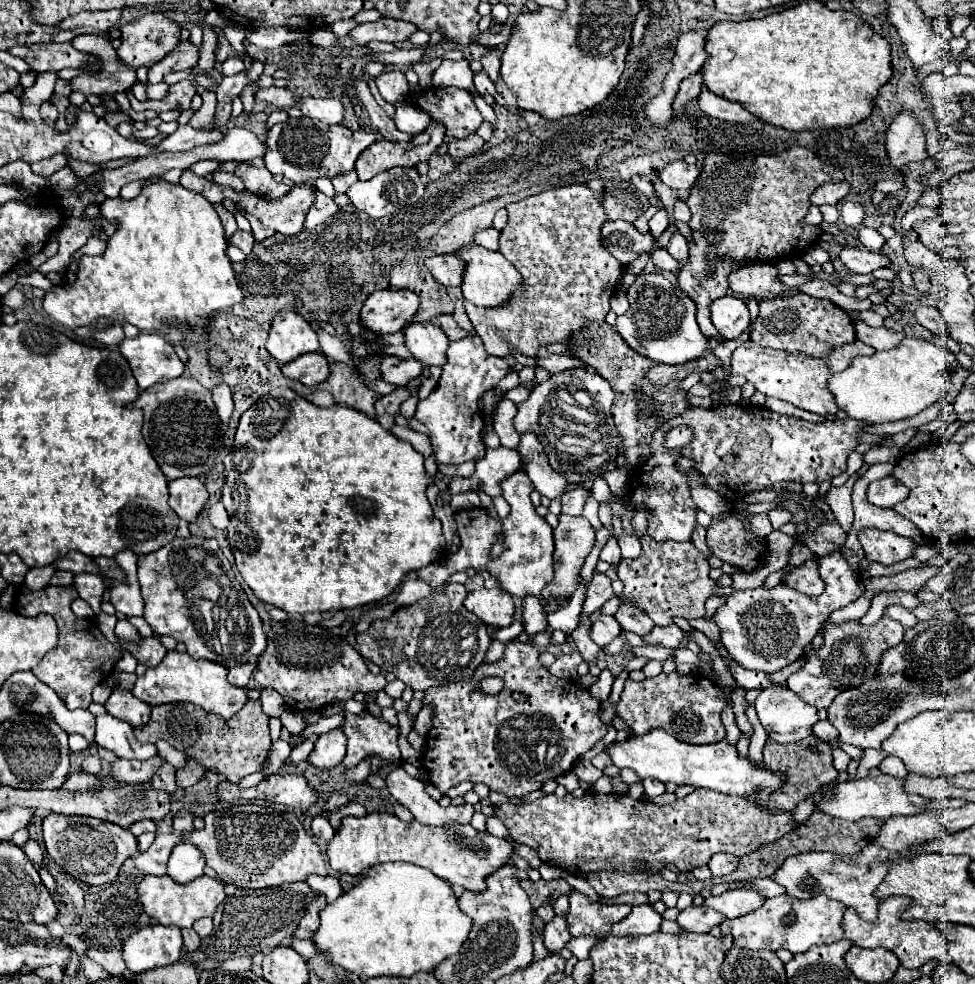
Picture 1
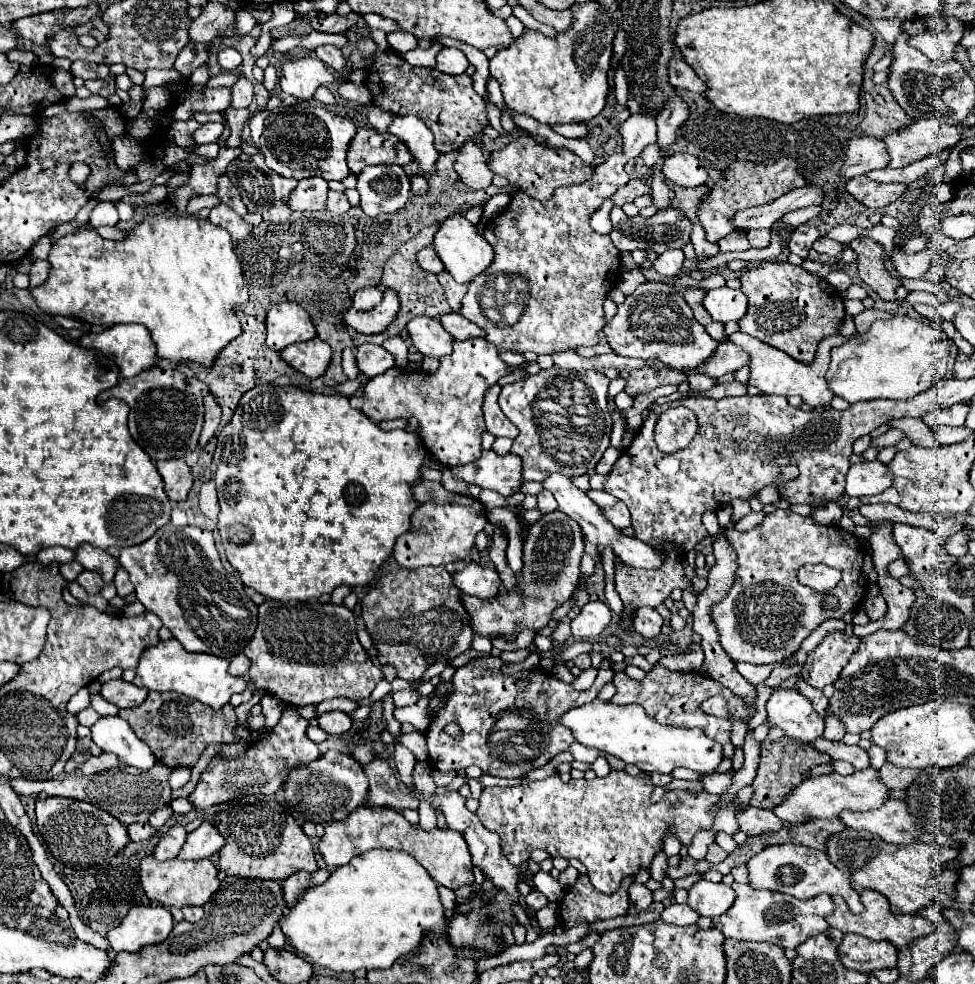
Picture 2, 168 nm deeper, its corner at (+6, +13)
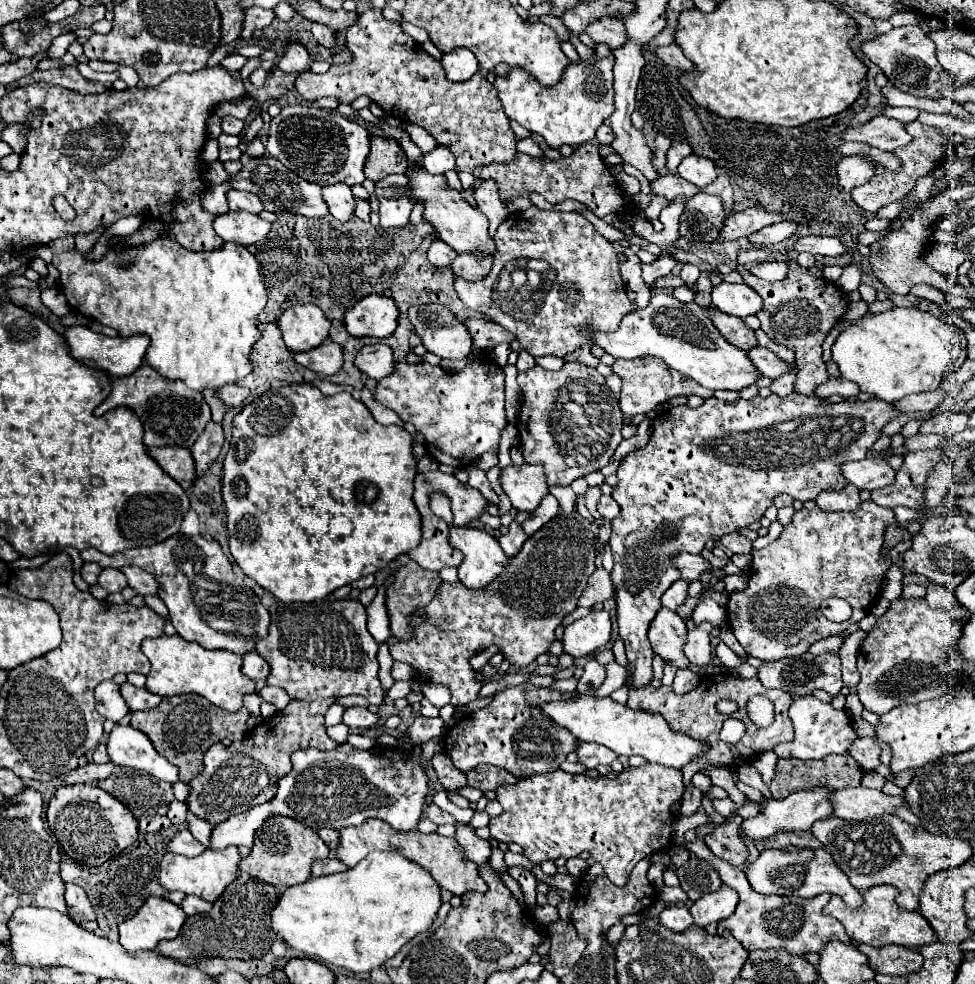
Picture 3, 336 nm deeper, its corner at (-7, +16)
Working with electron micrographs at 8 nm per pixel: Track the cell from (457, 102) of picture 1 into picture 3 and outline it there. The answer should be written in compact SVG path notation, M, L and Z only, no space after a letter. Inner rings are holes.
M364 10L358 20L346 30L346 48L352 50L352 60L342 66L332 66L326 74L314 74L304 72L296 78L296 90L300 96L308 102L314 102L320 96L332 96L340 104L352 104L358 96L368 96L372 102L376 102L386 114L396 116L404 122L422 126L428 130L440 146L450 148L450 152L456 156L456 172L476 172L482 166L490 164L508 164L516 158L516 136L510 128L508 118L504 112L500 112L500 102L496 100L496 88L492 84L480 84L476 82L476 76L472 76L468 82L452 84L446 80L444 70L440 68L440 62L434 60L430 54L422 50L418 42L414 42L408 34L400 30L396 22L390 22L384 18L382 10Z

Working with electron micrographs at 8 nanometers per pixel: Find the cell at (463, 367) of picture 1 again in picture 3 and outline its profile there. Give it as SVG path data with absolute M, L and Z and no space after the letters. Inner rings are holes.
M478 358L470 366L460 372L446 372L440 366L432 364L394 364L394 372L380 380L376 386L378 402L390 410L394 410L404 422L414 424L426 438L428 454L440 464L448 464L454 468L470 466L484 452L498 452L500 434L506 428L504 416L504 370L490 358Z

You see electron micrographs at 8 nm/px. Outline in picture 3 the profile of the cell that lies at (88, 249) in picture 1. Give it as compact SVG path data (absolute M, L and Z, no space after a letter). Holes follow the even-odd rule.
M230 178L224 180L220 186L216 188L208 188L202 194L202 204L208 212L212 214L226 214L228 212L228 204L226 204L226 194L230 190Z

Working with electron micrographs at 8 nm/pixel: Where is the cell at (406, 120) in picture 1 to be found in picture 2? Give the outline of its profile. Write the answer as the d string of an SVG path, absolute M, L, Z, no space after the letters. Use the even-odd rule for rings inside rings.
M395 115L393 123L389 125L387 131L407 143L407 147L413 155L413 161L419 163L421 173L433 171L439 153L433 147L431 131L423 125L423 121L417 115L403 115L403 117Z

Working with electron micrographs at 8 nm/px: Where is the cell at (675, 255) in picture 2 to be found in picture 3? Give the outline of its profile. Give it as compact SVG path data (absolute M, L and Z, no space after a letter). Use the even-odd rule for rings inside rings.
M684 264L684 266L682 266L680 278L684 280L686 286L694 286L696 280L698 280L698 276L700 276L700 270L698 270L694 264Z

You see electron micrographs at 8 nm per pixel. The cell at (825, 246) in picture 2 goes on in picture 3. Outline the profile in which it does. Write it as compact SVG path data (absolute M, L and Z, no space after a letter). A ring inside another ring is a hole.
M804 236L798 238L794 248L798 252L810 252L814 256L840 256L846 252L844 244L838 238L828 238L828 236Z

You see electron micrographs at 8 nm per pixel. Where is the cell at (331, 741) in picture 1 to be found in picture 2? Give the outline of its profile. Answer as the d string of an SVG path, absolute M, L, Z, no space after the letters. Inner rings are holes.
M331 711L319 715L319 727L329 735L341 735L351 727L351 717L343 711Z

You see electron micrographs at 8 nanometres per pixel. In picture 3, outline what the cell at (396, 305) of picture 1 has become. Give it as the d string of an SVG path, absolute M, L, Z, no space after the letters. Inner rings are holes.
M366 296L344 314L344 326L356 338L388 338L396 330L398 308L386 296Z

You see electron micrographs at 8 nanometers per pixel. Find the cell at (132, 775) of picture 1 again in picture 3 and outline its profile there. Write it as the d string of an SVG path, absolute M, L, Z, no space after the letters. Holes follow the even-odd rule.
M88 762L86 766L82 768L76 768L64 776L60 776L60 780L64 784L80 784L80 782L86 782L86 784L92 784L92 782L98 782L98 780L106 780L114 770L114 764L112 762L106 762L106 764L94 764L94 762Z

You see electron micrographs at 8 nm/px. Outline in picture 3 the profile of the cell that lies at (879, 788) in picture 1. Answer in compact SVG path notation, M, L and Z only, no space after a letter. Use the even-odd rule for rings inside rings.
M814 788L812 792L796 792L782 800L768 800L754 818L746 818L740 826L740 832L750 842L762 842L774 838L778 832L800 832L810 830L812 824L820 818L832 816L832 806L828 802L828 788Z

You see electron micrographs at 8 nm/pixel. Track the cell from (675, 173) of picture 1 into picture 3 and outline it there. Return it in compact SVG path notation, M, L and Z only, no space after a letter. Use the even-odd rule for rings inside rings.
M690 154L678 166L678 174L684 180L688 180L688 182L700 186L700 188L704 188L704 186L708 186L708 184L712 184L716 180L716 166L714 166L712 160L704 158L704 156Z

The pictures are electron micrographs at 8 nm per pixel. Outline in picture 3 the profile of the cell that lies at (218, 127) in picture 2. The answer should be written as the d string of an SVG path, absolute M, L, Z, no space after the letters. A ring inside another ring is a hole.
M226 116L226 118L222 118L222 132L240 136L242 130L244 130L244 122L242 122L242 120L238 120L238 118L234 118L234 116Z

